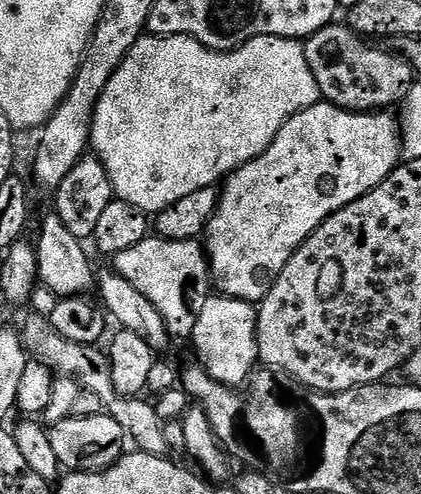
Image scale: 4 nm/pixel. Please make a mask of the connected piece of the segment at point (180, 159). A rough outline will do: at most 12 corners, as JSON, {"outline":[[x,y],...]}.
{"outline":[[146,33],[96,105],[117,198],[157,213],[321,99],[299,40]]}

